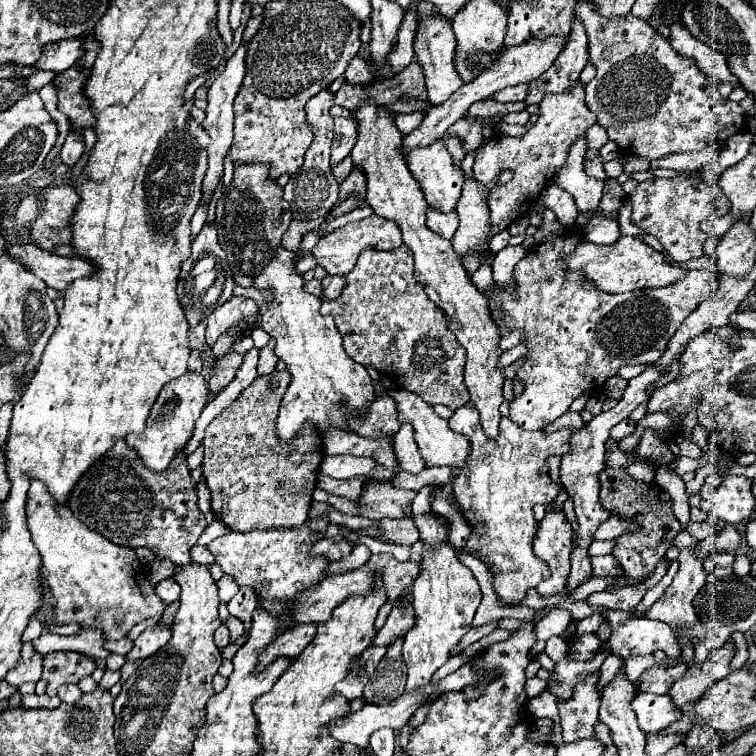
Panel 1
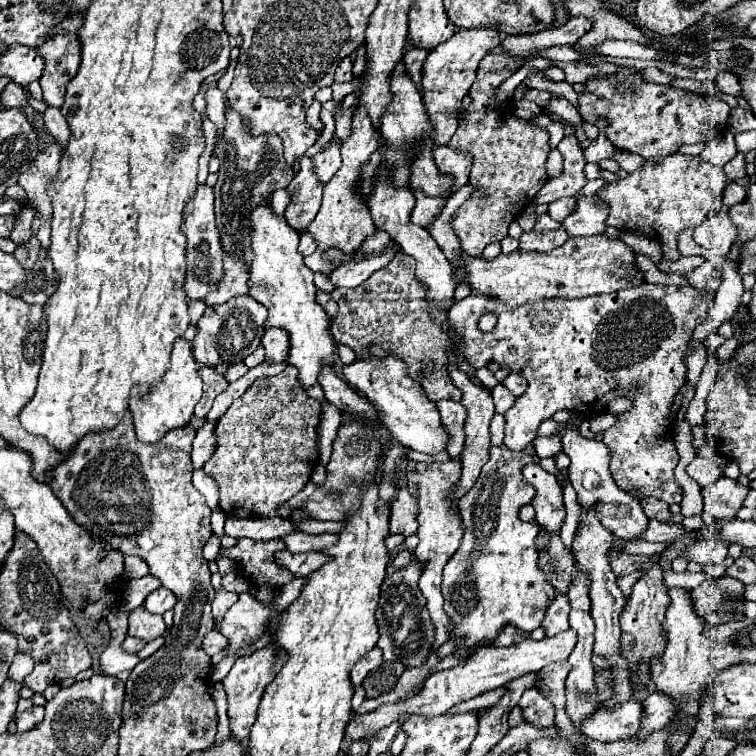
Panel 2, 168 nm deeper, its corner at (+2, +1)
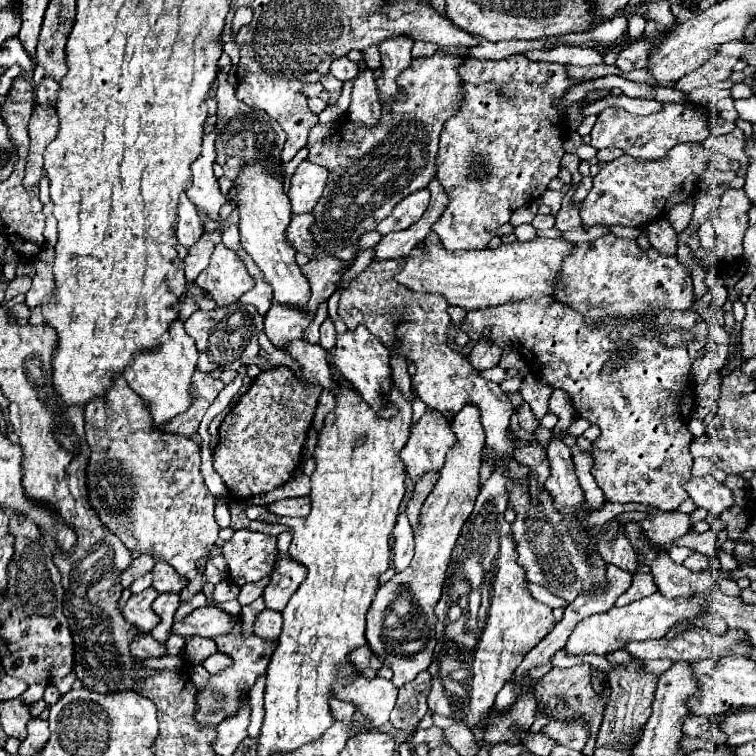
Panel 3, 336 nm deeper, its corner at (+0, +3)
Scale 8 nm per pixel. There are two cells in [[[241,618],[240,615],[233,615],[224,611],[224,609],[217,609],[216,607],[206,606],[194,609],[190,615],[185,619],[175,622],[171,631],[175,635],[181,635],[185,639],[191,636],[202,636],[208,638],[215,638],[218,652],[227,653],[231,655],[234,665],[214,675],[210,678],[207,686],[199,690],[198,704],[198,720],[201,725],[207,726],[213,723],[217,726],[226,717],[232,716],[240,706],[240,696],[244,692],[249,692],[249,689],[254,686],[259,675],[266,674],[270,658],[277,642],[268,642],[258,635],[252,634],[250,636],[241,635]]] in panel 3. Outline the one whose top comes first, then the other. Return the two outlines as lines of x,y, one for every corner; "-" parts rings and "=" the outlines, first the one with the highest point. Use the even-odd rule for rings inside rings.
206,606
194,609
185,619
175,622
171,631
185,639
196,635
216,638
234,630
237,622
241,622
240,615
233,615
224,609
=
237,622
234,630
225,635
220,635
215,638
218,652
227,653
231,655
234,665
214,675
210,678
207,686
199,690
198,704
198,720
201,725
207,726
213,723
217,726
226,717
232,716
240,706
240,696
244,692
249,692
249,689
254,686
259,675
266,674
270,658
277,642
268,642
258,635
252,634
250,636
241,635
241,622

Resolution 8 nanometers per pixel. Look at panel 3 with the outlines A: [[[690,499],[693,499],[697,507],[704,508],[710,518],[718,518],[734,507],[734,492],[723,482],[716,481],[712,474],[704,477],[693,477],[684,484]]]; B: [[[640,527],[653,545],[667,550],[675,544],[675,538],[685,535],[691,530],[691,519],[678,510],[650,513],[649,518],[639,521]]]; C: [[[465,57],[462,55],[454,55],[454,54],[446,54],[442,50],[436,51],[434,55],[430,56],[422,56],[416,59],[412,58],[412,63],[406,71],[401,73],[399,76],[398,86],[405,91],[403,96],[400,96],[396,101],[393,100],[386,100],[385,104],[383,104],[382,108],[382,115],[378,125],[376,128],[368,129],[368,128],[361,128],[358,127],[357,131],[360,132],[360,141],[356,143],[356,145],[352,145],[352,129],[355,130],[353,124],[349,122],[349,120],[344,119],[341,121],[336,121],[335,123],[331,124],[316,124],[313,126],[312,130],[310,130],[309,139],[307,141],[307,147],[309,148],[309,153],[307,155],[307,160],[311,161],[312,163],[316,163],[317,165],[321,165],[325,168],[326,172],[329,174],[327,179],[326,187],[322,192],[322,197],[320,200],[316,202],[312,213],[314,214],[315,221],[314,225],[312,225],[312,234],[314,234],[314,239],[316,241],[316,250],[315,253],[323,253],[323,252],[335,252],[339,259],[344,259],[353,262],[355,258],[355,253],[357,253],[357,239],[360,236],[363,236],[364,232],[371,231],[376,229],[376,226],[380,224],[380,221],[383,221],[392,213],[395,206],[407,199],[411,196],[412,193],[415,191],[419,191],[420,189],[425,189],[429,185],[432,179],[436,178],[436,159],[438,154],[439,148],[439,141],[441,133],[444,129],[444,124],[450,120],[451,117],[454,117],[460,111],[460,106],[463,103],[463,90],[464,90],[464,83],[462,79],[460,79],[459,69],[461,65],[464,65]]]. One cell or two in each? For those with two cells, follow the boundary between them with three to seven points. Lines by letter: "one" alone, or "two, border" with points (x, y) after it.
A: one
B: one
C: one

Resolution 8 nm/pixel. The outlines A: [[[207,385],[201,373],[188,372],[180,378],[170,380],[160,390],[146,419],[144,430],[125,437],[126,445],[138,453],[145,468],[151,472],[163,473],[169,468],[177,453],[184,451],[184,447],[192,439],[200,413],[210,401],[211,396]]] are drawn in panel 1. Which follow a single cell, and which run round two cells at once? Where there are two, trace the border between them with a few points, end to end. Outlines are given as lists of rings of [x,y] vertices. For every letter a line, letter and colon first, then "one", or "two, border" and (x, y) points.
A: one

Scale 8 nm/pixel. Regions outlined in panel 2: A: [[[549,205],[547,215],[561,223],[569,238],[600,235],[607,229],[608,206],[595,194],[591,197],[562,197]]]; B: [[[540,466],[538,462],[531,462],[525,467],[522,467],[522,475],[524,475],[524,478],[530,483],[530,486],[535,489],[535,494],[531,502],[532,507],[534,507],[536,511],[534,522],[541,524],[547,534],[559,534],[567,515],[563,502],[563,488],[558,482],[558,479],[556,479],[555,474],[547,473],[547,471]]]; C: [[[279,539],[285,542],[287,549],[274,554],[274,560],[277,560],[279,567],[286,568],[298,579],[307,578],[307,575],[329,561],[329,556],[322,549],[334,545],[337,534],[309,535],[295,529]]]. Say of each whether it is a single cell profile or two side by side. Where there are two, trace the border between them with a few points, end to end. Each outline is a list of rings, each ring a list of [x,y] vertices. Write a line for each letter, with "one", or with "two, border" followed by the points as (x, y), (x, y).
A: two, border (577, 198), (575, 211), (561, 223)
B: one
C: two, border (286, 549), (291, 552), (321, 550)

